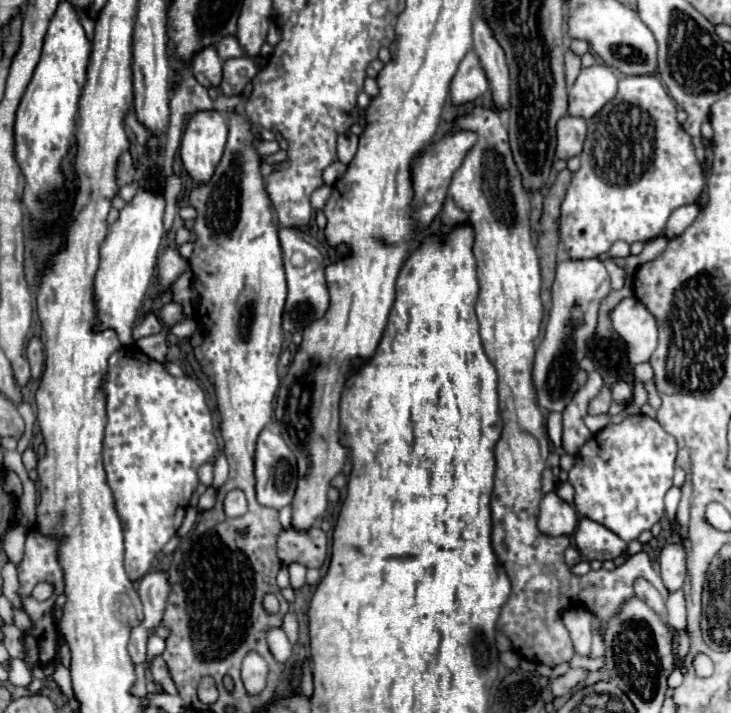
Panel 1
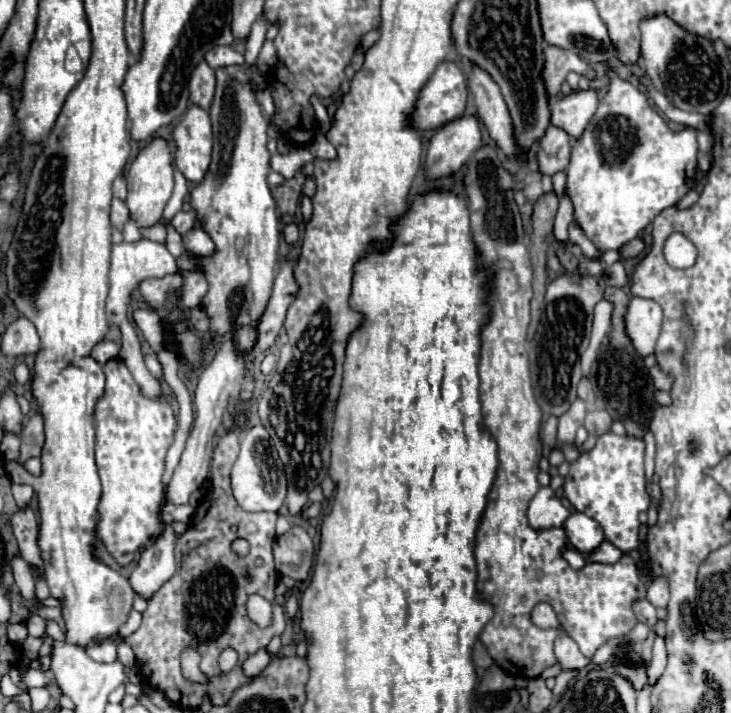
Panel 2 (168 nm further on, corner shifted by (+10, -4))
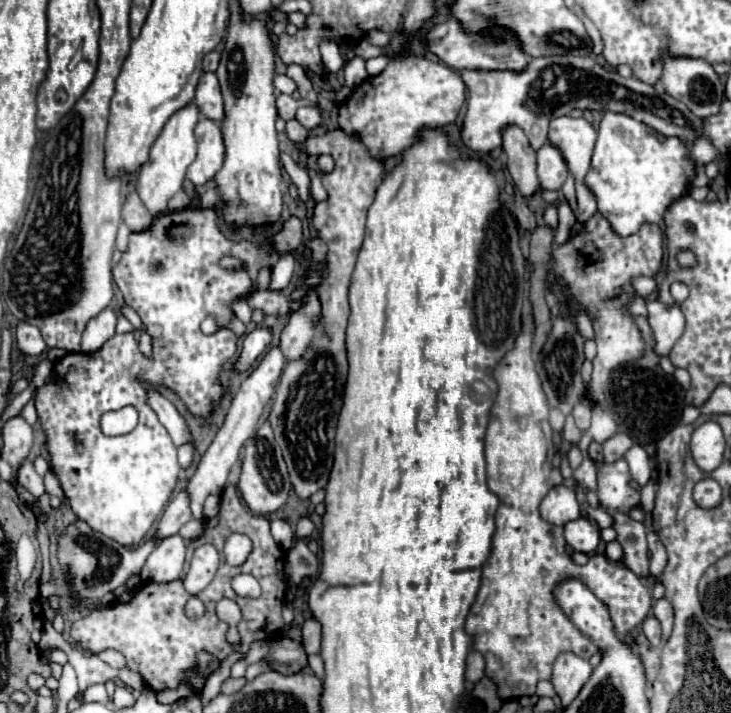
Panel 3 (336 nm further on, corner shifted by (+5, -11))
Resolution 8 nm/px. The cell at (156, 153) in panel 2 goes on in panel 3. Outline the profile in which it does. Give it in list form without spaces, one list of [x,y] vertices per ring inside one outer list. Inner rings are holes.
[[[195,103],[179,109],[163,127],[161,135],[157,137],[157,141],[151,147],[149,159],[147,163],[143,163],[137,171],[137,193],[143,201],[143,205],[147,207],[147,211],[151,213],[153,219],[161,217],[163,213],[169,213],[169,199],[173,195],[177,195],[183,189],[183,181],[185,181],[185,171],[187,167],[193,163],[195,153],[197,153],[197,143],[195,143],[195,135],[193,135],[193,127],[199,119],[199,109],[195,107]]]

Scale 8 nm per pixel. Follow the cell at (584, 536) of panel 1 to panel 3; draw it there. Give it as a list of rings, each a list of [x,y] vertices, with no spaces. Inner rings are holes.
[[[579,517],[565,525],[565,539],[575,551],[581,551],[587,555],[593,555],[601,541],[598,525],[585,517]]]

